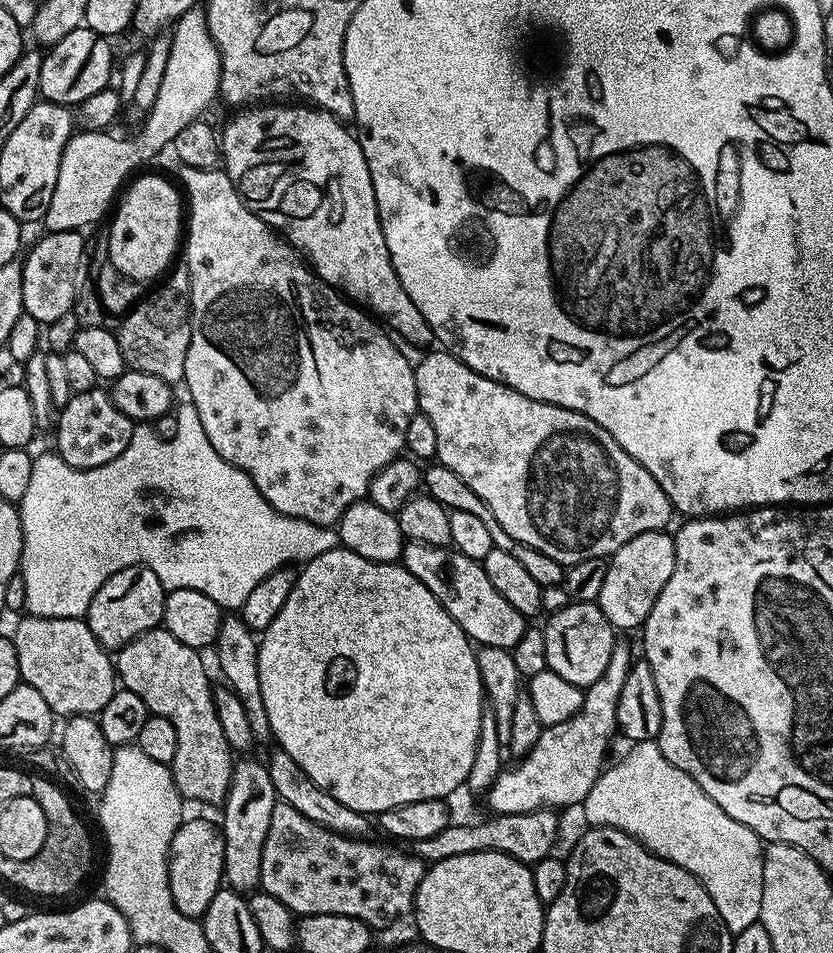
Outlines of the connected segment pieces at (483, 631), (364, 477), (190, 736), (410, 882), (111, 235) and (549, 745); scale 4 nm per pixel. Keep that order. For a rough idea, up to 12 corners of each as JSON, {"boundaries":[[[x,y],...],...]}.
{"boundaries":[[[409,539],[402,563],[469,640],[510,650],[526,618],[481,561]],[[186,167],[182,381],[274,510],[335,525],[415,367],[224,171]],[[161,626],[119,649],[119,683],[174,722],[181,797],[219,805],[234,753],[203,655]],[[277,802],[260,888],[373,929],[413,911],[425,861]],[[134,180],[115,209],[106,260],[163,277],[182,240],[182,196]],[[617,642],[578,714],[489,786],[505,816],[583,805],[633,663]]]}

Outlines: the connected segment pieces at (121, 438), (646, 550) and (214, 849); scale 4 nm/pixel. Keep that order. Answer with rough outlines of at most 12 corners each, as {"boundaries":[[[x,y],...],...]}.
{"boundaries":[[[97,386],[59,409],[54,451],[78,470],[130,446],[134,421]],[[638,534],[608,560],[598,601],[613,629],[643,629],[674,539]],[[181,821],[168,881],[175,908],[201,919],[222,887],[224,835]]]}

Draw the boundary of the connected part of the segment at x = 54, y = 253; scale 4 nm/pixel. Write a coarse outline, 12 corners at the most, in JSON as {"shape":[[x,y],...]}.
{"shape":[[79,231],[48,232],[22,260],[24,310],[71,313],[90,275]]}

